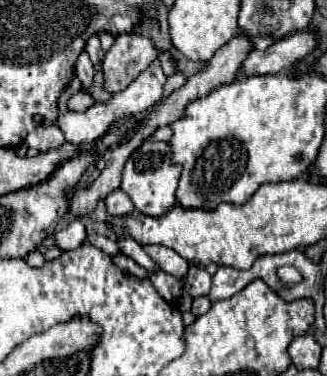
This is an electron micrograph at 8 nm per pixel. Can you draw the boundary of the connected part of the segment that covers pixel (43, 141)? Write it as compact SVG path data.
M39 125L25 137L23 143L27 147L33 147L33 149L45 153L45 151L61 147L65 143L65 137L57 125Z

